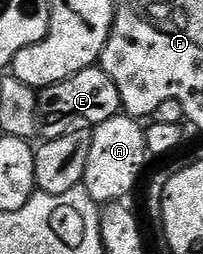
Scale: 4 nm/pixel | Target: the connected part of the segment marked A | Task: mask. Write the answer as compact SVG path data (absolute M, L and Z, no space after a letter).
M121 112L110 120L98 124L92 130L90 144L90 160L86 160L86 172L82 189L98 204L116 204L131 192L144 170L144 165L150 162L146 148L145 127L135 118L129 118Z

